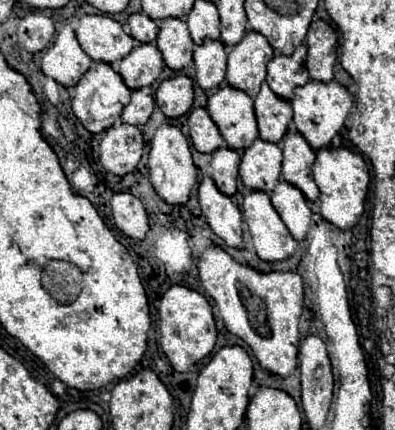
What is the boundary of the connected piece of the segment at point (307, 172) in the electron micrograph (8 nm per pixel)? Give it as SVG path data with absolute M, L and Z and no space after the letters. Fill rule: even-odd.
M288 134L280 144L284 160L282 160L282 178L292 186L302 190L308 202L318 200L318 188L312 180L312 166L314 166L314 150L306 144L300 134Z

